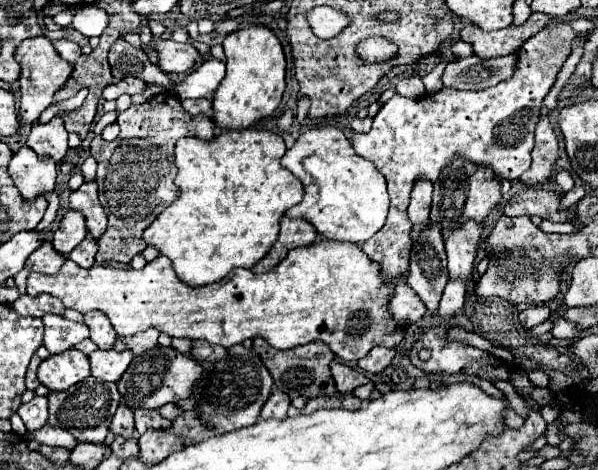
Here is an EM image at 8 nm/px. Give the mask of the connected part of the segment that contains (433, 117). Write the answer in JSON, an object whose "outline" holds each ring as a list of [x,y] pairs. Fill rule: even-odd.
{"outline":[[[560,24],[554,30],[544,28],[524,44],[524,46],[528,46],[528,54],[526,52],[520,54],[520,60],[516,64],[516,68],[520,68],[520,70],[516,70],[510,80],[500,82],[500,84],[480,90],[480,92],[460,92],[460,90],[452,90],[452,88],[442,88],[436,94],[426,94],[416,100],[394,94],[380,108],[380,112],[374,116],[374,124],[372,124],[370,132],[366,132],[366,134],[352,132],[352,146],[356,150],[356,154],[372,160],[388,184],[390,212],[388,212],[386,224],[370,240],[358,244],[360,250],[366,252],[366,256],[372,262],[380,264],[380,276],[384,280],[404,276],[404,274],[408,274],[408,268],[410,268],[408,256],[410,256],[410,246],[412,246],[412,240],[410,240],[412,224],[408,220],[406,208],[408,208],[410,192],[412,192],[416,180],[426,178],[430,182],[436,182],[442,168],[448,166],[456,156],[462,156],[478,166],[492,168],[494,176],[500,182],[502,180],[518,180],[530,168],[530,152],[534,146],[534,128],[540,120],[540,104],[542,104],[544,96],[548,94],[548,90],[552,88],[560,66],[568,58],[570,50],[572,50],[572,40],[576,36],[578,34],[568,24]]]}

